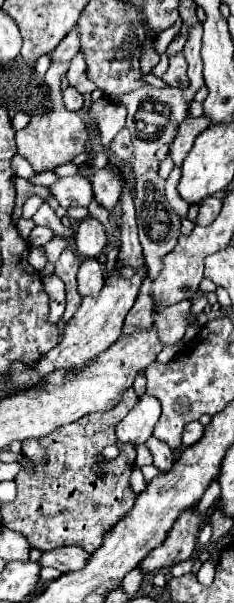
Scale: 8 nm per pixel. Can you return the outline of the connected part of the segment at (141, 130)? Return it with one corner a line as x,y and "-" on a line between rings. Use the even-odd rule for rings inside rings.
197,24
189,28
189,38
185,42
183,54
189,62
189,82
191,86
187,90
179,88
149,88
141,86
129,94
121,94
115,100
123,102
129,110
127,114
127,128
131,132
133,140
133,156
129,158
129,164
135,174
135,210
137,210
137,226
139,226
139,242
143,246
143,258
147,264
147,274
151,280
157,278
161,272
161,258
169,254
179,238
179,226
181,220
171,208
171,204
165,198
165,180
157,174
159,170
159,160
157,160
157,150
165,144
171,144
173,138
179,132
181,122
187,116
187,102
193,102
195,92
203,86
203,60
201,60
201,36
203,36
203,24

